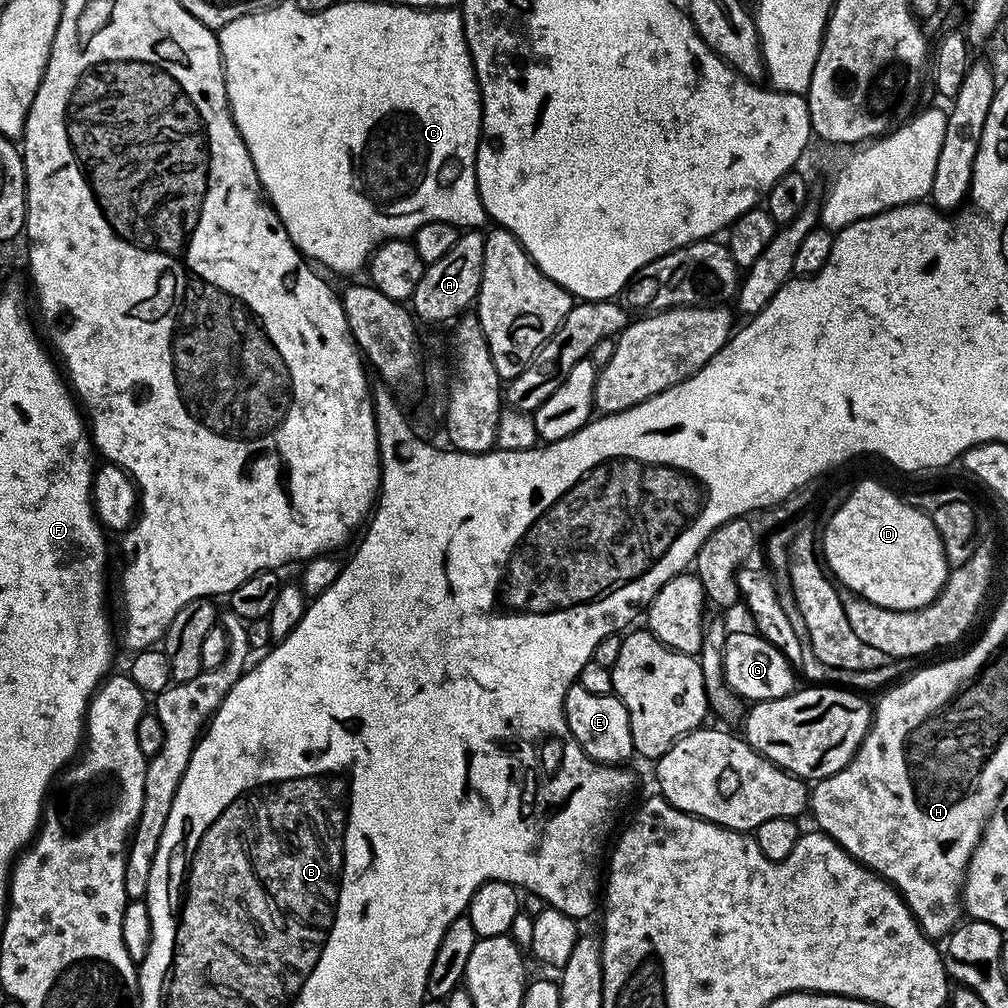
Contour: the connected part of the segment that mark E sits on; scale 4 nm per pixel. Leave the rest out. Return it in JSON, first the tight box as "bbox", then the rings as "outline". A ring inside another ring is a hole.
{"bbox":[564,682,633,765],"outline":[[[579,682],[569,688],[564,696],[564,717],[578,746],[591,760],[599,764],[623,765],[624,760],[633,759],[632,735],[626,706],[617,696],[590,694]]]}

